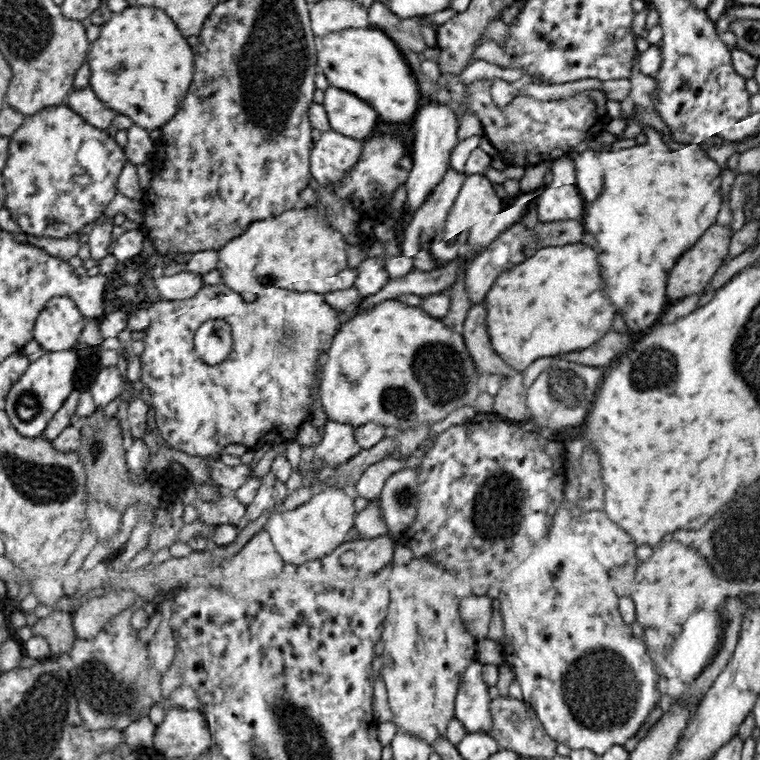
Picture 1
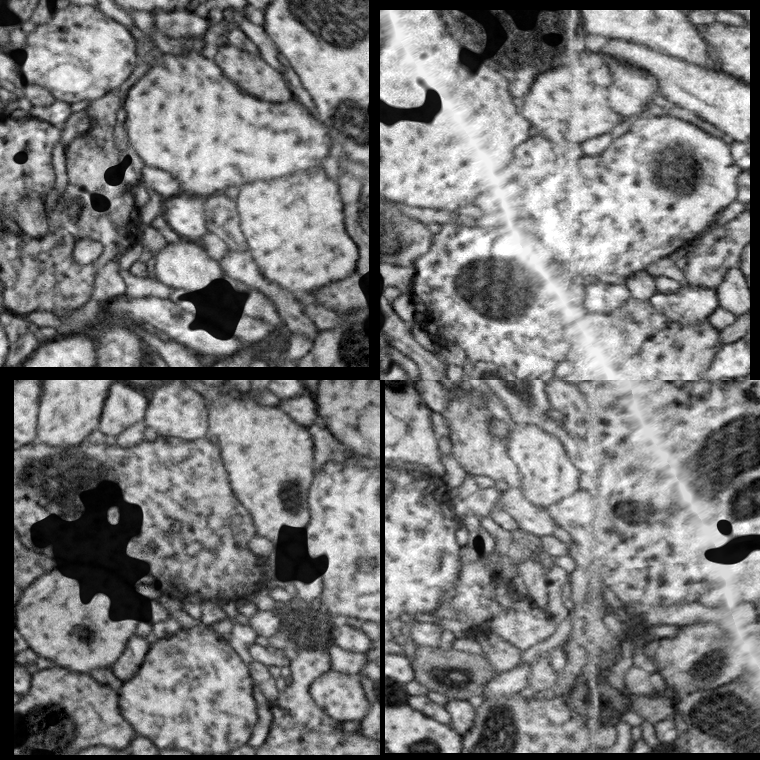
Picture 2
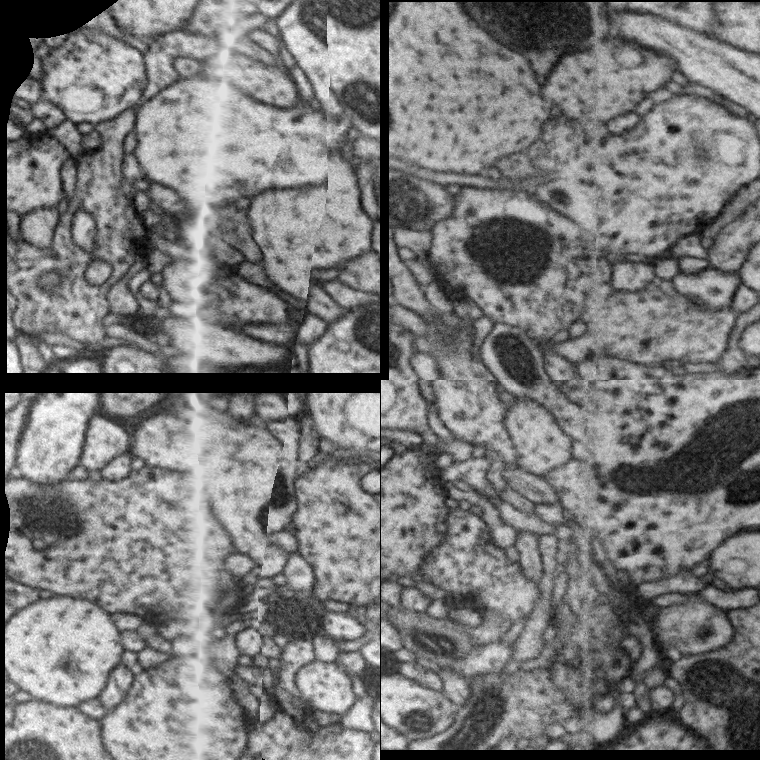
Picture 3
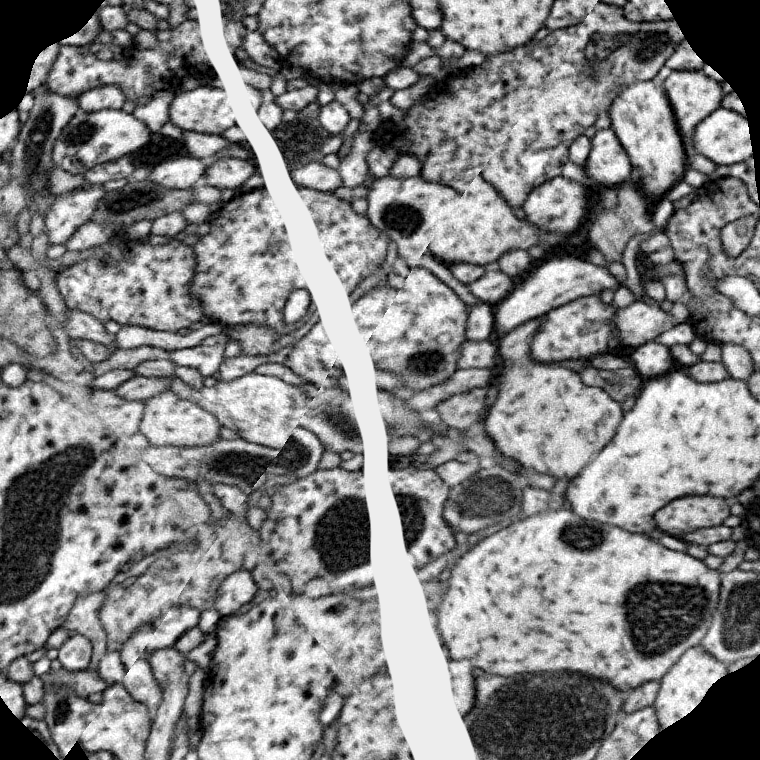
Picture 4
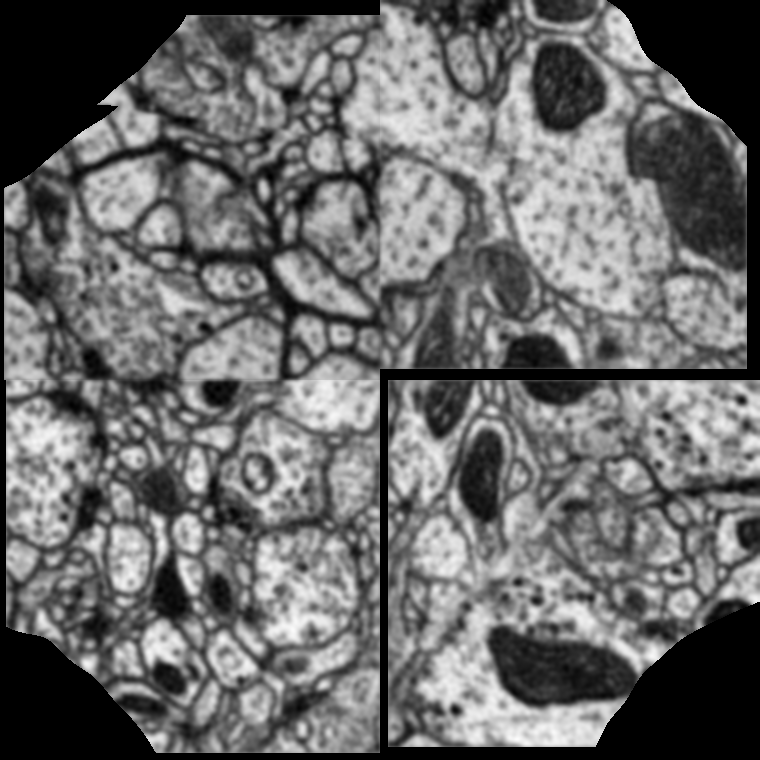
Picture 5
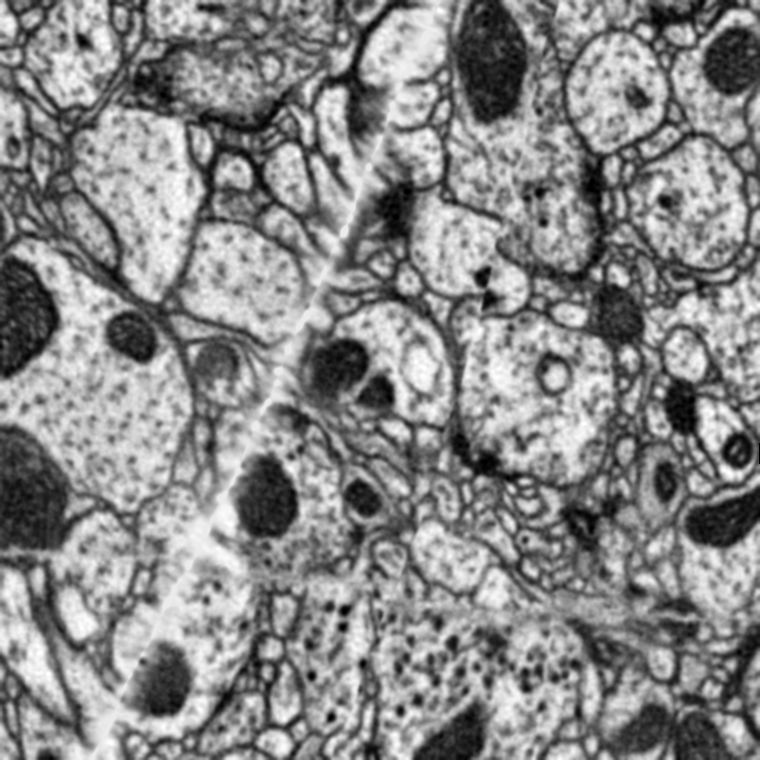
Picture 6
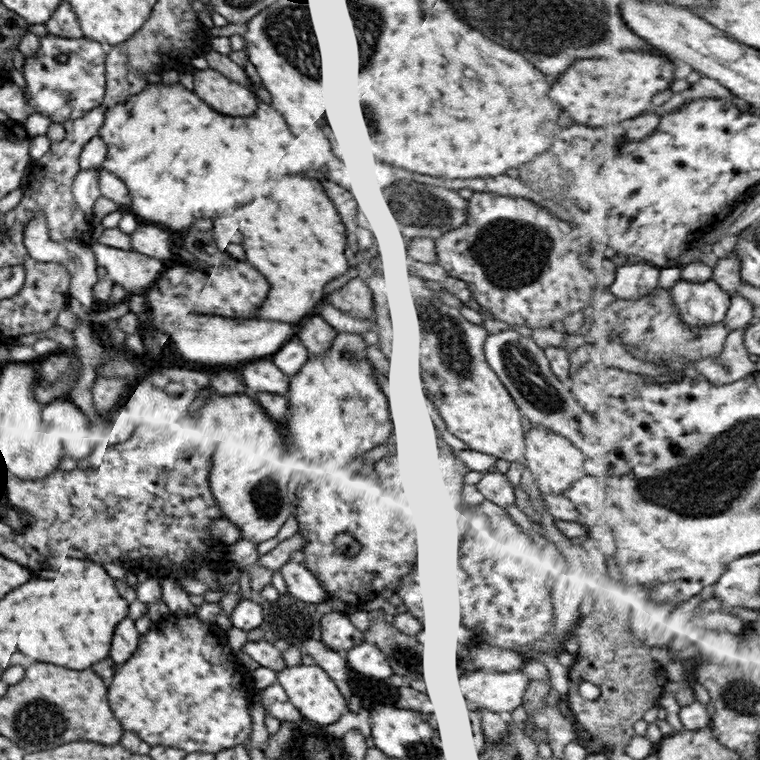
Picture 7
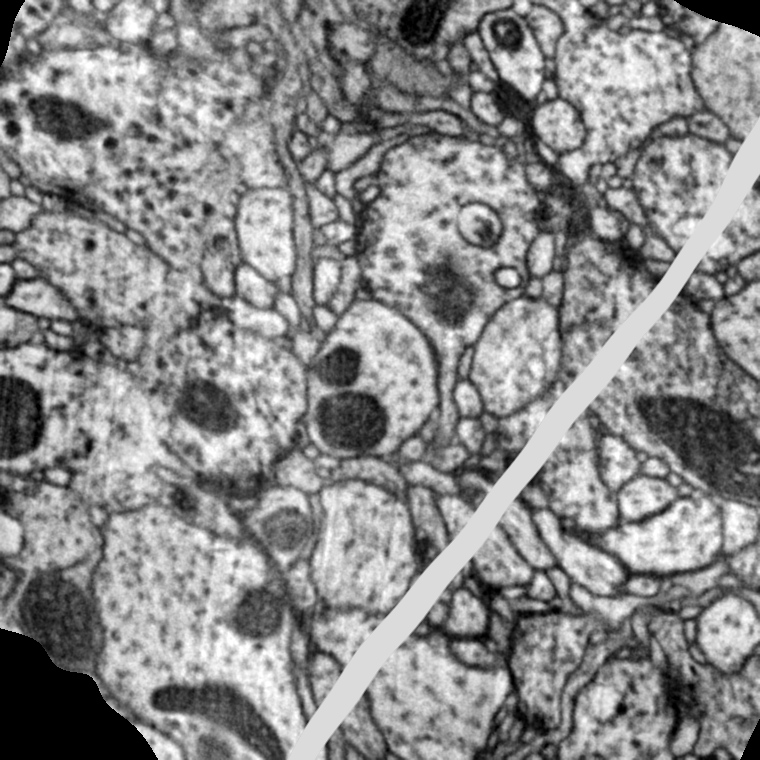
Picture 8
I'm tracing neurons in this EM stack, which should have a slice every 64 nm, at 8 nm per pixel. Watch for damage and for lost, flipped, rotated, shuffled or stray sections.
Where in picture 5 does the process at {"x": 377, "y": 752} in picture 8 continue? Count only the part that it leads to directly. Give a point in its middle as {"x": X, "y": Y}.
{"x": 467, "y": 71}

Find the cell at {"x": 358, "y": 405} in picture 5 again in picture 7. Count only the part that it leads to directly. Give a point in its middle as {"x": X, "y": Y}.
{"x": 339, "y": 412}

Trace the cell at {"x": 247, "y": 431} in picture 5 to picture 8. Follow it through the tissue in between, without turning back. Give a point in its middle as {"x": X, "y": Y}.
{"x": 426, "y": 181}

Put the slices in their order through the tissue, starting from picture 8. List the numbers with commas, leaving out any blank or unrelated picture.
8, 1, 6, 2, 3, 4, 7, 5

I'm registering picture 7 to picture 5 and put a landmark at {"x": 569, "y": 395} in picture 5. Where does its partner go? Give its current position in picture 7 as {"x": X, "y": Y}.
{"x": 536, "y": 264}

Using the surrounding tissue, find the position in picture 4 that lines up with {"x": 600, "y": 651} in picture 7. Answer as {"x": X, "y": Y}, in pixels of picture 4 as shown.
{"x": 15, "y": 302}

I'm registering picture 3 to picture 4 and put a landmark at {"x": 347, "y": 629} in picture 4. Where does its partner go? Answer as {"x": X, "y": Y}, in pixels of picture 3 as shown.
{"x": 565, "y": 176}

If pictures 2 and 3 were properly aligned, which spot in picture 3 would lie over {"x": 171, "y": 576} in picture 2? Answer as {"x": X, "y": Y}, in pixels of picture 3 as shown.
{"x": 156, "y": 608}

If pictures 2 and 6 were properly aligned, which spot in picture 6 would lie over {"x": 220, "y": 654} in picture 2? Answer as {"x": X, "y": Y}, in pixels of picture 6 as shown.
{"x": 650, "y": 232}

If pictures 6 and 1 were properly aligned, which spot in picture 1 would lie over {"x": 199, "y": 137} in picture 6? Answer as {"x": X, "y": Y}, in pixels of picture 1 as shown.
{"x": 567, "y": 172}

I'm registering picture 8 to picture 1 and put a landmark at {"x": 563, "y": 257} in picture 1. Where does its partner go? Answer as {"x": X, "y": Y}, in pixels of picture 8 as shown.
{"x": 401, "y": 578}

